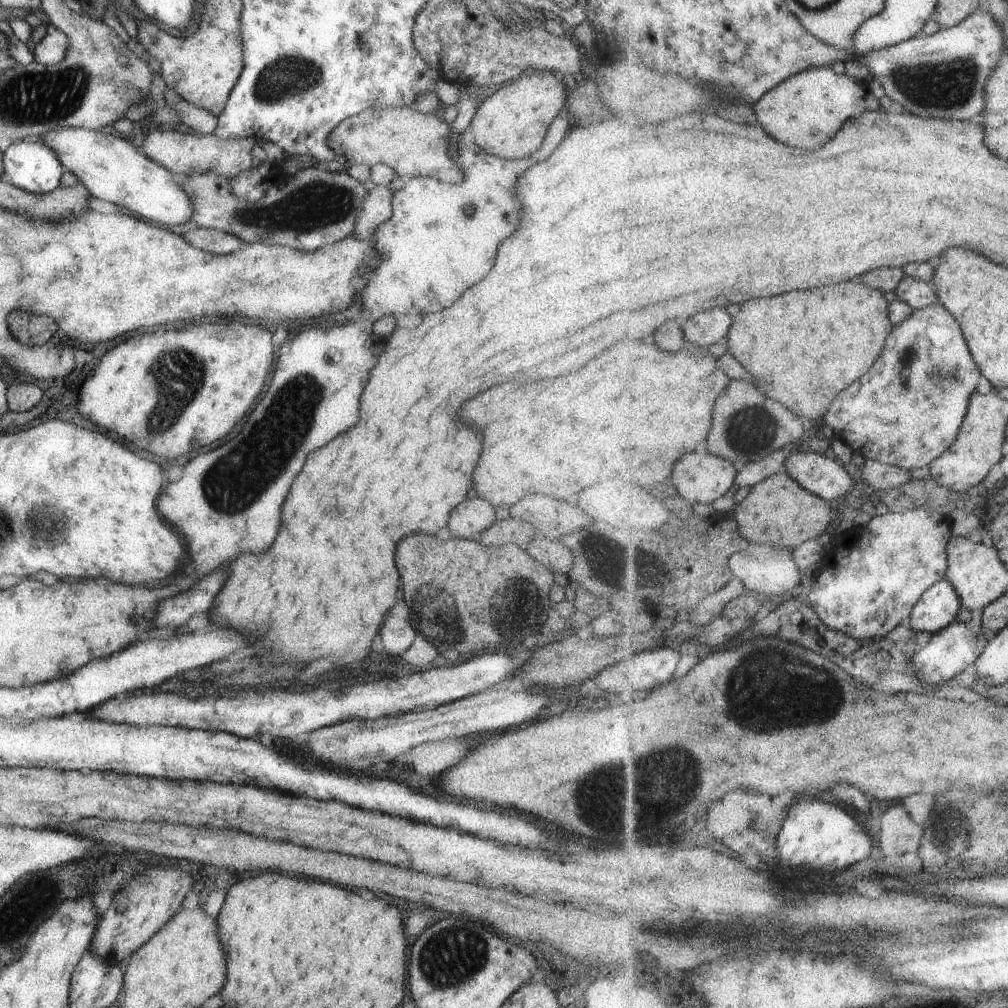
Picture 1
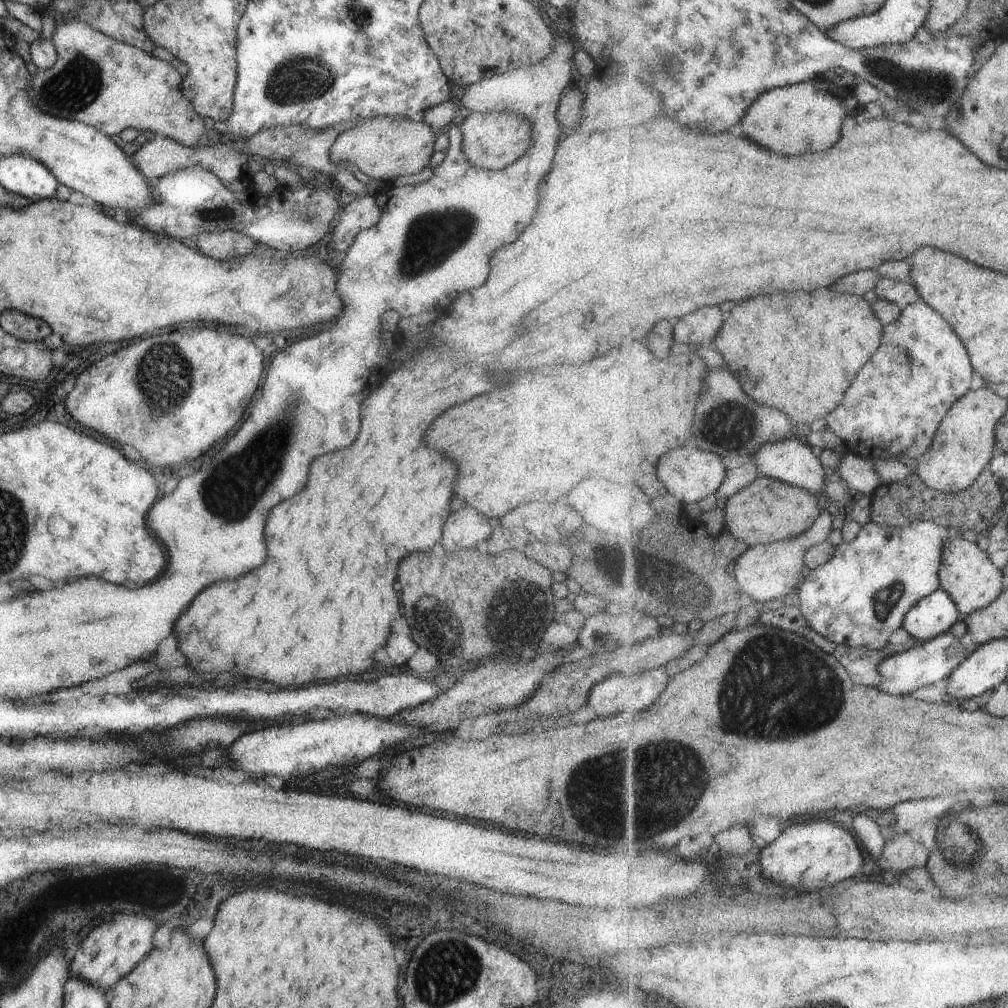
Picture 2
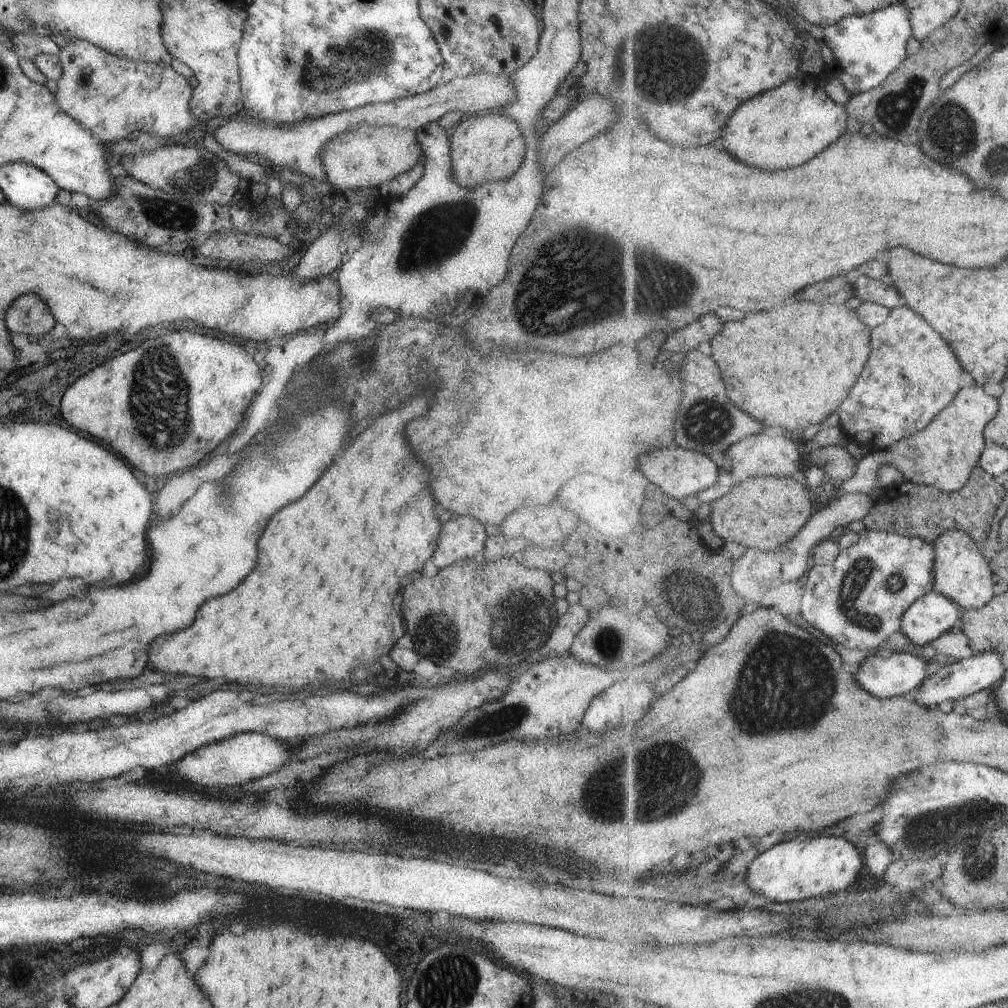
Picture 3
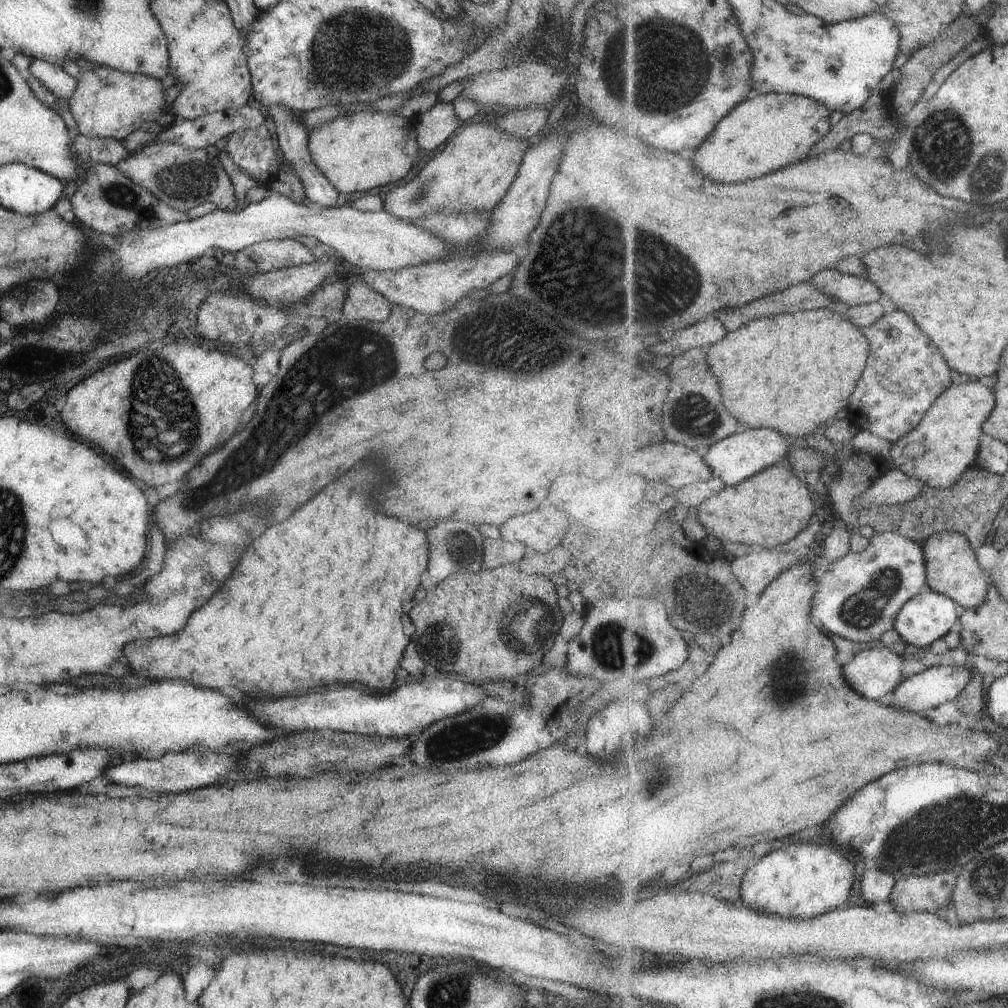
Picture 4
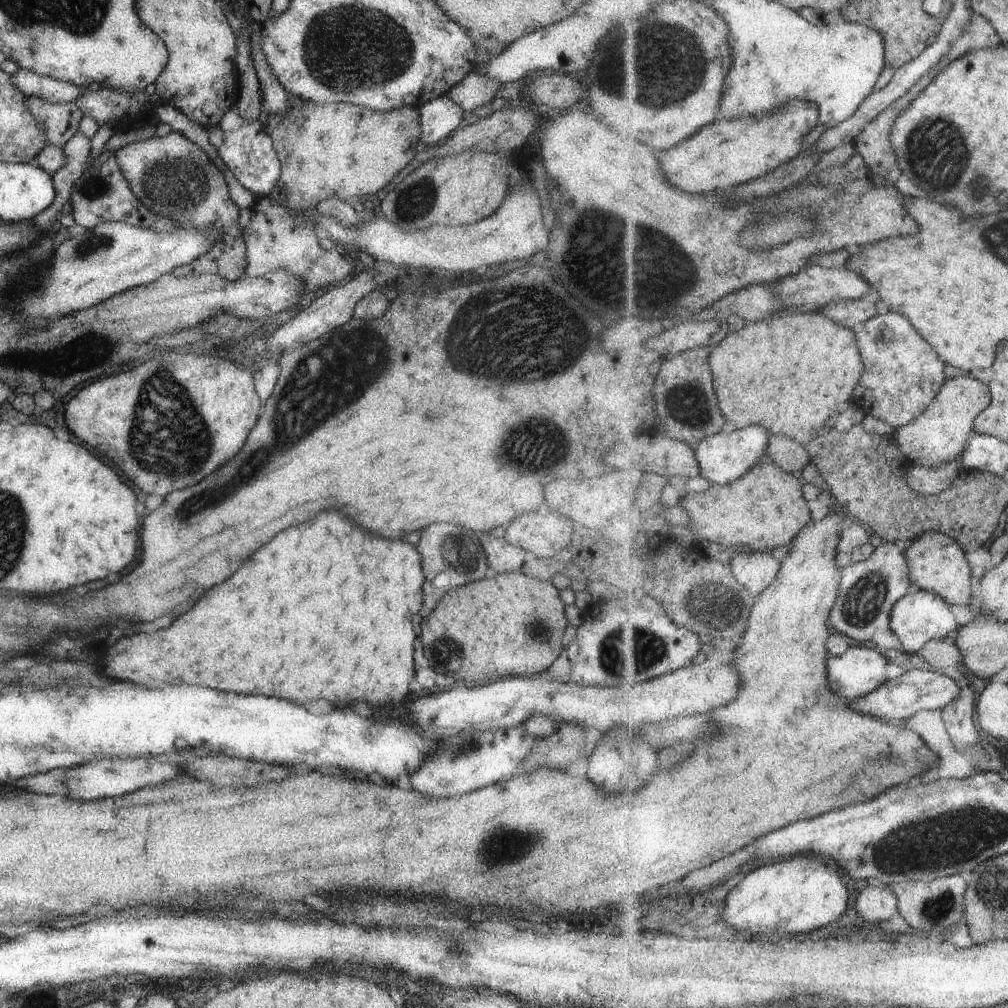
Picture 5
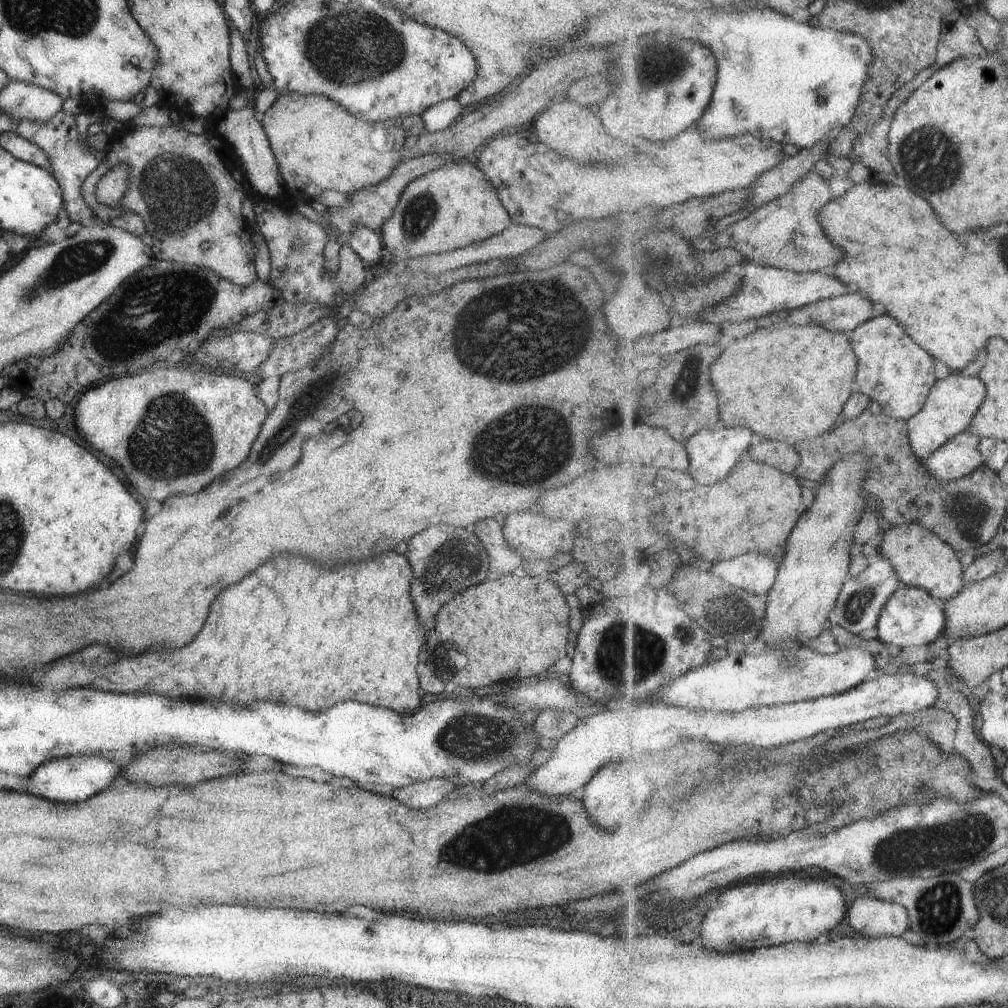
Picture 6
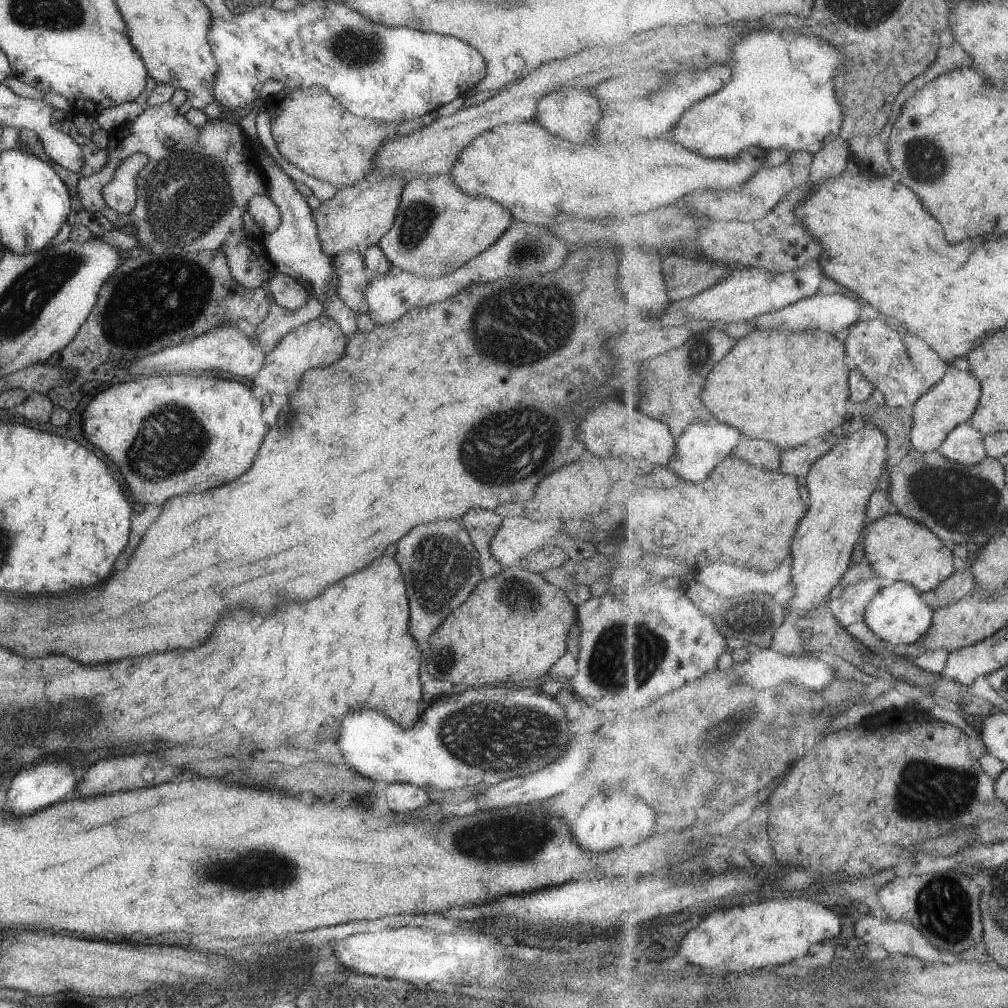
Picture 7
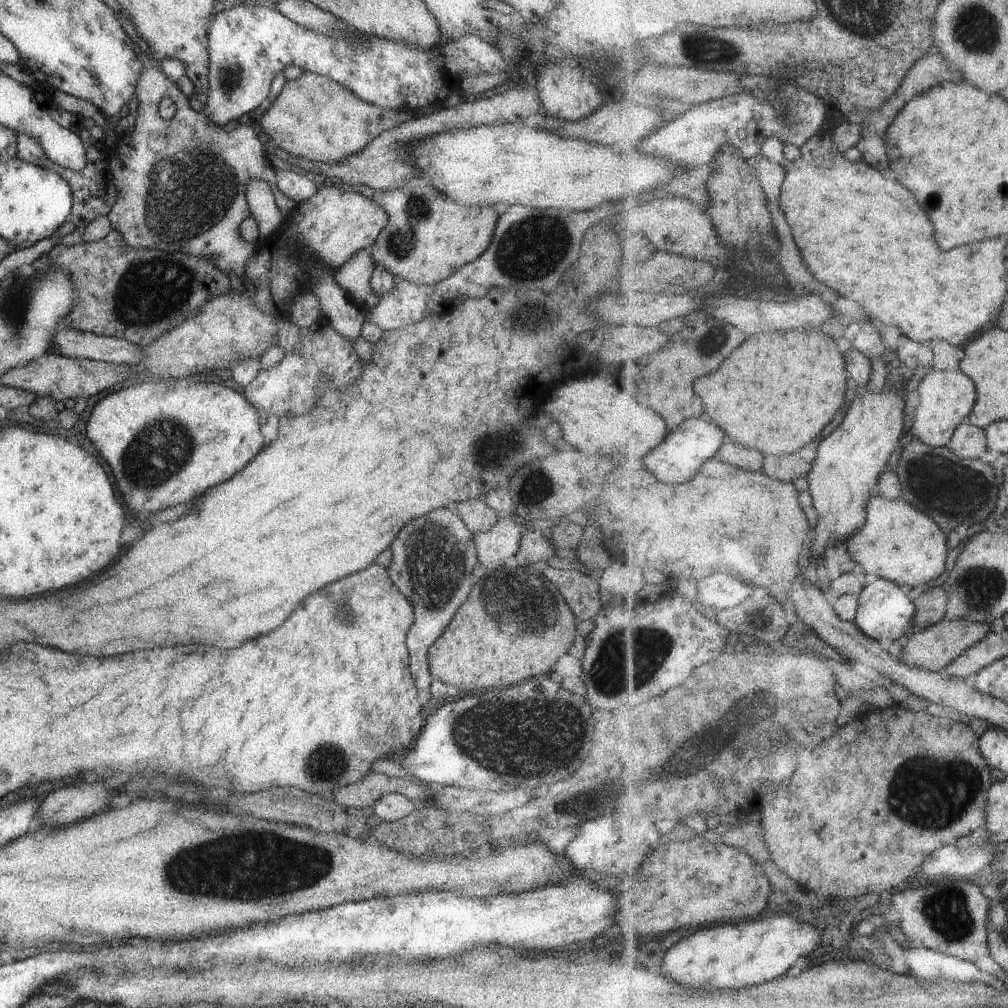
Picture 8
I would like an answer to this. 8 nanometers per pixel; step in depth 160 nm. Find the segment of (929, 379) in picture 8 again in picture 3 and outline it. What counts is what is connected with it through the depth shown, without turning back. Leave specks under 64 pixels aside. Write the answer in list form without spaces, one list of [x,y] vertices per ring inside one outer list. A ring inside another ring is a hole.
[[[971,386],[958,392],[951,408],[947,407],[924,431],[911,435],[908,439],[895,443],[885,450],[876,450],[863,456],[858,462],[853,478],[841,485],[840,494],[872,493],[876,488],[881,467],[893,465],[916,485],[937,487],[947,493],[963,490],[986,450],[986,426],[997,416],[999,402],[989,396],[981,386]]]

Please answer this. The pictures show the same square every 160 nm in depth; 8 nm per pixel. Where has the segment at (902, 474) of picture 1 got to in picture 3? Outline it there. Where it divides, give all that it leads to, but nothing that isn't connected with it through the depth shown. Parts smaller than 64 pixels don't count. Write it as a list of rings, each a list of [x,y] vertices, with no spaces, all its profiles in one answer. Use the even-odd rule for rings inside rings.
[[[844,446],[820,447],[811,453],[809,458],[811,464],[817,464],[827,475],[841,480],[842,483],[853,478],[858,467],[858,461]]]

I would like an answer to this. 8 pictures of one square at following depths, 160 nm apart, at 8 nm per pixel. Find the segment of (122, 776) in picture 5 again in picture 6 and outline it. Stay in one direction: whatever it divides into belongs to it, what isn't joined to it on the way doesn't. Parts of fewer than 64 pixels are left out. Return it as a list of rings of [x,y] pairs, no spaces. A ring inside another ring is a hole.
[[[67,756],[67,758],[59,758],[59,760],[47,760],[31,772],[31,778],[27,780],[25,788],[21,788],[21,790],[27,794],[33,794],[33,796],[39,796],[39,798],[43,796],[53,802],[85,800],[91,794],[95,794],[97,790],[105,788],[113,780],[113,774],[117,776],[117,772],[120,772],[119,767],[107,760],[109,759],[97,756]]]

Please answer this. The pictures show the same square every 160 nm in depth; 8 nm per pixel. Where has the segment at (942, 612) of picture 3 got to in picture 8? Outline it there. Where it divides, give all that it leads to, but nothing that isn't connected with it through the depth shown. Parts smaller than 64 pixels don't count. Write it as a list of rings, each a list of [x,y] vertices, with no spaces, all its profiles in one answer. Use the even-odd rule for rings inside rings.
[[[876,578],[858,595],[858,614],[854,623],[866,634],[877,641],[882,638],[899,640],[901,636],[909,636],[914,630],[914,618],[918,608],[910,599],[908,590],[887,579]]]

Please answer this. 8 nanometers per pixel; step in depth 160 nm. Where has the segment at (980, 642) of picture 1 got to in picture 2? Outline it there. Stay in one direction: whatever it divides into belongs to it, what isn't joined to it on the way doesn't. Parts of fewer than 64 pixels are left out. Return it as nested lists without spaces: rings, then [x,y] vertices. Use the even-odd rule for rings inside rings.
[[[951,632],[942,634],[930,641],[924,641],[923,644],[884,658],[878,664],[878,673],[881,676],[879,690],[895,696],[905,696],[921,686],[931,686],[950,678],[950,674],[966,660],[966,653],[960,638],[953,636]]]

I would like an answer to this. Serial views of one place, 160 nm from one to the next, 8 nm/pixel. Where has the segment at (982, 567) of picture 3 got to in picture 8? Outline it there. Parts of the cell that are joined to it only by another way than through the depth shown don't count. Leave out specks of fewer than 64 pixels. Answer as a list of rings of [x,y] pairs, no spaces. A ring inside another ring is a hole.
[[[881,493],[872,495],[867,512],[865,526],[857,535],[847,539],[845,544],[851,560],[855,564],[861,564],[865,573],[875,575],[879,579],[893,581],[907,590],[927,584],[943,574],[945,560],[947,560],[947,550],[949,550],[947,538],[945,537],[946,533],[927,513],[915,508],[902,496],[897,500],[889,500]]]

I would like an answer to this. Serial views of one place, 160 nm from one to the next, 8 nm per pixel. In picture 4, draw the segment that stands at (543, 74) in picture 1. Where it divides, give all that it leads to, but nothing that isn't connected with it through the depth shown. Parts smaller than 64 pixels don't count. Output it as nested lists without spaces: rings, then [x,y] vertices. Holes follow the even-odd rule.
[[[491,122],[471,123],[459,130],[457,134],[452,134],[445,142],[443,150],[437,152],[429,162],[425,162],[425,166],[417,172],[417,176],[411,178],[407,184],[387,189],[382,197],[382,210],[403,221],[417,220],[421,216],[427,216],[429,212],[449,214],[449,212],[487,213],[492,211],[509,190],[519,170],[523,154],[527,150],[526,145],[526,139],[519,140],[495,128]]]

